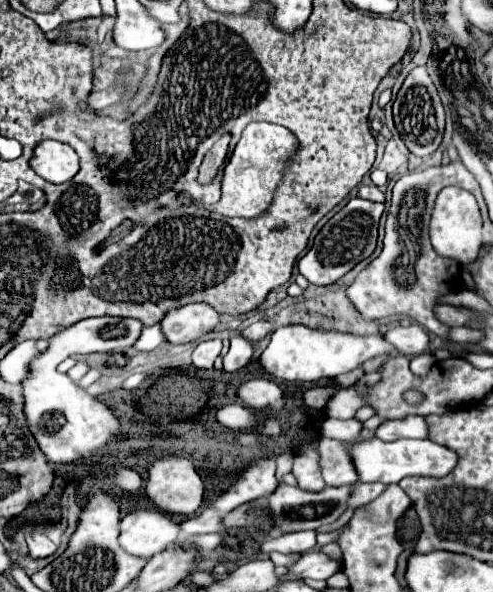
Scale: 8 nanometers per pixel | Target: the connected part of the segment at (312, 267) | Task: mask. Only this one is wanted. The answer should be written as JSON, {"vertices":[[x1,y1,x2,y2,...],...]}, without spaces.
{"vertices":[[351,198,315,236,313,248,297,262,299,272,315,286,327,286,327,284,337,282,355,264,359,264,363,258,369,258,371,252,375,250,377,226,379,226,379,218,383,210,385,210,385,204]]}

